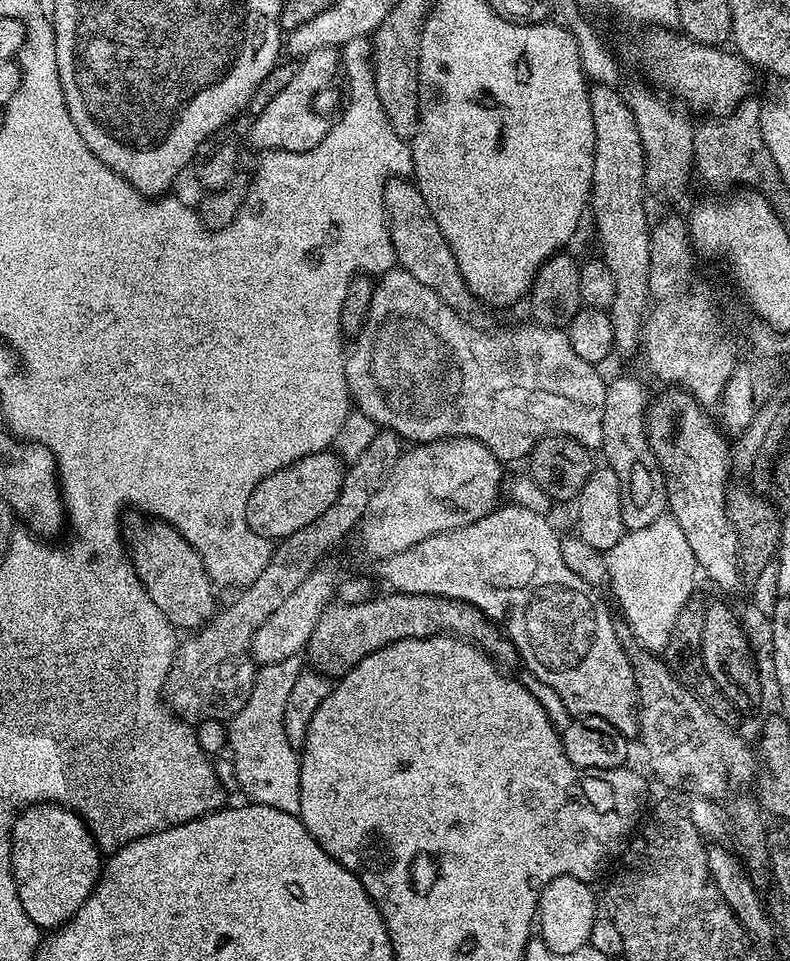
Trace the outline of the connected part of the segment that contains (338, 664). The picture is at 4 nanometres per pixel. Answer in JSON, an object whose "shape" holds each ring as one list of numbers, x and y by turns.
{"shape":[[409,592,388,595,392,596,380,594,361,604,339,602,329,604,324,609,322,618,318,618,314,634,310,634,308,639,306,660,308,656,309,662,312,663,309,665,329,678,339,678,354,666,358,666,362,658,394,642,421,640,427,636,454,636,458,640,465,640,467,644,475,644,504,670,512,670,508,668,514,667,519,660,522,660,521,653,517,652,512,641,478,606,461,600,451,600,445,596,427,596]]}

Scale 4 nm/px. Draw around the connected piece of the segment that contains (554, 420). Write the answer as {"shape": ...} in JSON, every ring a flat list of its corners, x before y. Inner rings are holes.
{"shape":[[397,266,390,272,385,272,383,276,375,281,376,289,370,298,370,310,366,314,366,322,362,330,354,337,356,344,347,353,344,361,344,373,348,383,348,395,351,403,367,416,373,425,381,429,394,432,397,436,408,442,416,444,429,444,435,440,453,440,456,436,465,436,471,440,482,442,495,454,502,462,508,460,520,460,532,453,532,448,542,438,547,436,569,436,574,438,582,446,589,450,599,449,602,445,602,410,606,406,606,390,608,389,605,377,600,377,597,365,578,358,570,346,570,338,567,331,558,328,512,328,507,332,504,328,496,328,493,332,483,332,480,328,475,328,472,324,467,324,465,317,459,312,455,312,430,286,422,286,414,274,405,272,403,268]]}

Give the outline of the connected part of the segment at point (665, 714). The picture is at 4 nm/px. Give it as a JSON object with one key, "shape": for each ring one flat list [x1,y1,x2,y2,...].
{"shape":[[647,650,637,651,636,653,634,651,631,653,630,659,632,662,632,672,636,675,636,699,640,701,640,730,638,733,638,740,644,743,644,752,648,755,648,764,652,767,653,774,668,788,697,788,697,790,700,791,697,793,703,794,708,798,720,798,723,792,736,792,739,788,746,787,752,779,753,783,758,776,758,756,754,751,753,745,751,748,751,746,736,733,736,730,722,723,712,712,707,711,705,705,702,703,701,697,699,695,696,697,695,694,692,693,693,689,685,684,683,680,679,679,665,661,664,664,660,661,661,657,659,655,653,654]]}

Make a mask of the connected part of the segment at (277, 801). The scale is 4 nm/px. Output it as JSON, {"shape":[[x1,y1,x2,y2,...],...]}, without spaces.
{"shape":[[300,656,282,658,282,662,263,665,254,678,254,690,246,698,246,706,227,721,228,748,232,752,232,768,247,799,254,804,274,806,296,814,300,811,300,758,298,750,286,738,286,701,302,671]]}

